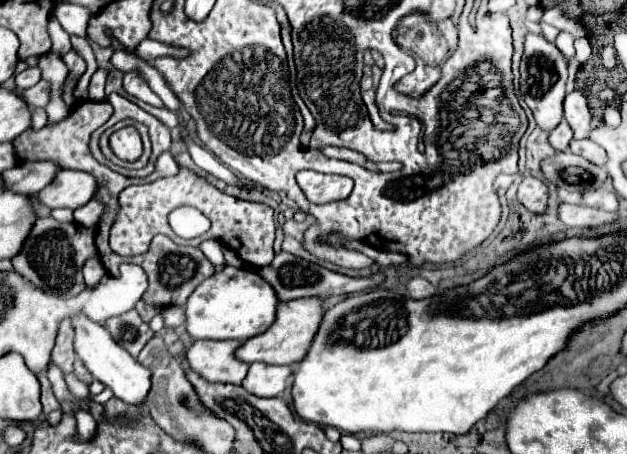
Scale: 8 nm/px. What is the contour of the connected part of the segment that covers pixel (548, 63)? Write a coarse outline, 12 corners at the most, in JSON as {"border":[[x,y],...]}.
{"border":[[529,34],[521,96],[537,126],[563,120],[567,60],[555,44]]}

